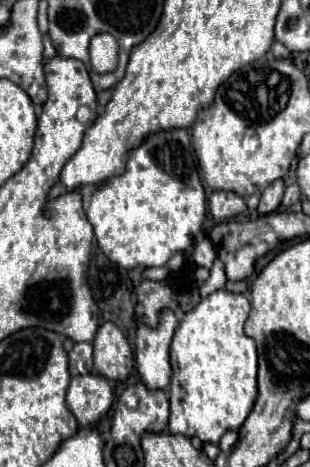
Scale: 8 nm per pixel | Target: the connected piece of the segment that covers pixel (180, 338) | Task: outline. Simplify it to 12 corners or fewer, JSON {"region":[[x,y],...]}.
{"region":[[218,290],[170,346],[172,434],[218,444],[258,396],[250,302]]}

